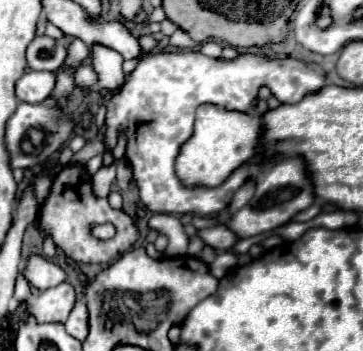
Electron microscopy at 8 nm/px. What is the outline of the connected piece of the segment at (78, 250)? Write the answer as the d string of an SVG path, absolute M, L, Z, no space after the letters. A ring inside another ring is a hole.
M79 164L65 166L53 178L53 186L49 190L49 196L39 206L37 228L45 230L53 238L53 242L67 254L67 258L75 260L77 264L81 264L81 262L111 264L121 254L131 250L133 244L139 240L139 228L137 228L135 220L129 214L125 214L123 210L113 210L109 206L107 198L97 198L93 194L91 176ZM105 222L111 222L117 230L111 240L99 240L91 234L93 224L105 224Z

